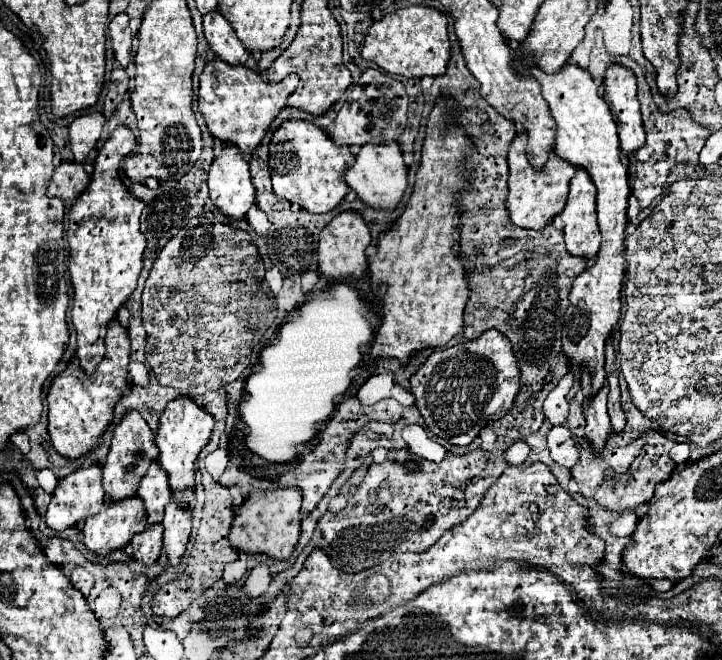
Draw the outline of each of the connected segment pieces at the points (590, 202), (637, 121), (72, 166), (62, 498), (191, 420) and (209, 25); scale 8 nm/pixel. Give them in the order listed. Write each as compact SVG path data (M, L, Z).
M577 168L571 178L571 190L567 196L567 204L561 212L565 222L565 244L567 250L575 256L595 256L601 246L601 232L597 226L595 212L595 184L591 176L587 176L585 168Z
M611 64L605 70L605 102L613 112L619 130L621 150L631 156L645 144L645 130L637 100L637 80L631 70L621 64Z
M63 160L53 176L51 176L51 184L47 188L47 196L57 196L63 202L73 202L89 184L89 174L85 172L81 162L71 162L71 160Z
M91 464L87 468L77 468L73 474L65 476L59 480L53 498L47 506L47 514L45 514L45 522L49 528L61 532L69 526L79 524L81 520L85 520L91 514L97 514L99 508L105 504L105 492L101 486L101 466L99 464Z
M179 396L179 398L171 400L161 414L159 430L155 434L155 444L159 448L159 464L169 474L169 486L175 492L175 498L179 500L179 504L195 506L193 462L195 462L197 454L201 452L201 448L207 444L213 426L215 426L213 416L189 396Z
M211 10L203 16L203 32L217 58L227 64L241 64L241 58L245 56L243 42L239 42L229 20L219 10Z

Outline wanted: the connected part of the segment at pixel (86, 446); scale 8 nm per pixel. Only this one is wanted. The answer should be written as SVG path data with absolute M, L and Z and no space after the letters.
M111 320L111 324L107 326L105 348L107 352L91 376L85 376L81 366L69 364L61 374L55 376L55 380L49 386L47 392L49 436L53 448L67 458L79 458L97 444L107 424L113 420L113 406L127 390L129 336L127 330L117 320Z

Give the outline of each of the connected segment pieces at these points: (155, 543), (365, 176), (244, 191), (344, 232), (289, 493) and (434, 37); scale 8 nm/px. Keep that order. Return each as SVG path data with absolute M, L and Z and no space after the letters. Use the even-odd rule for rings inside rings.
M149 524L143 532L137 532L131 540L133 556L143 564L153 564L163 546L163 524Z
M393 140L387 142L387 144L365 144L355 154L355 162L347 170L345 180L357 192L357 196L363 202L367 202L375 208L393 210L397 206L397 202L401 200L405 188L407 188L407 166L401 158L399 144L393 142Z
M223 144L219 156L213 158L207 184L213 204L231 218L245 218L247 210L255 204L249 162L231 144Z
M347 210L337 214L319 236L319 272L325 274L329 280L343 280L343 278L361 278L363 270L367 268L365 260L365 248L371 242L369 226L365 224L363 216L355 210Z
M277 488L277 490L255 490L239 506L231 522L229 542L243 552L263 552L277 560L287 560L299 540L301 530L301 492L299 488Z
M411 4L401 10L395 10L393 14L387 14L383 20L373 22L369 26L361 56L365 60L375 62L389 74L401 74L409 78L439 76L445 72L449 60L447 18L443 12L421 4Z

